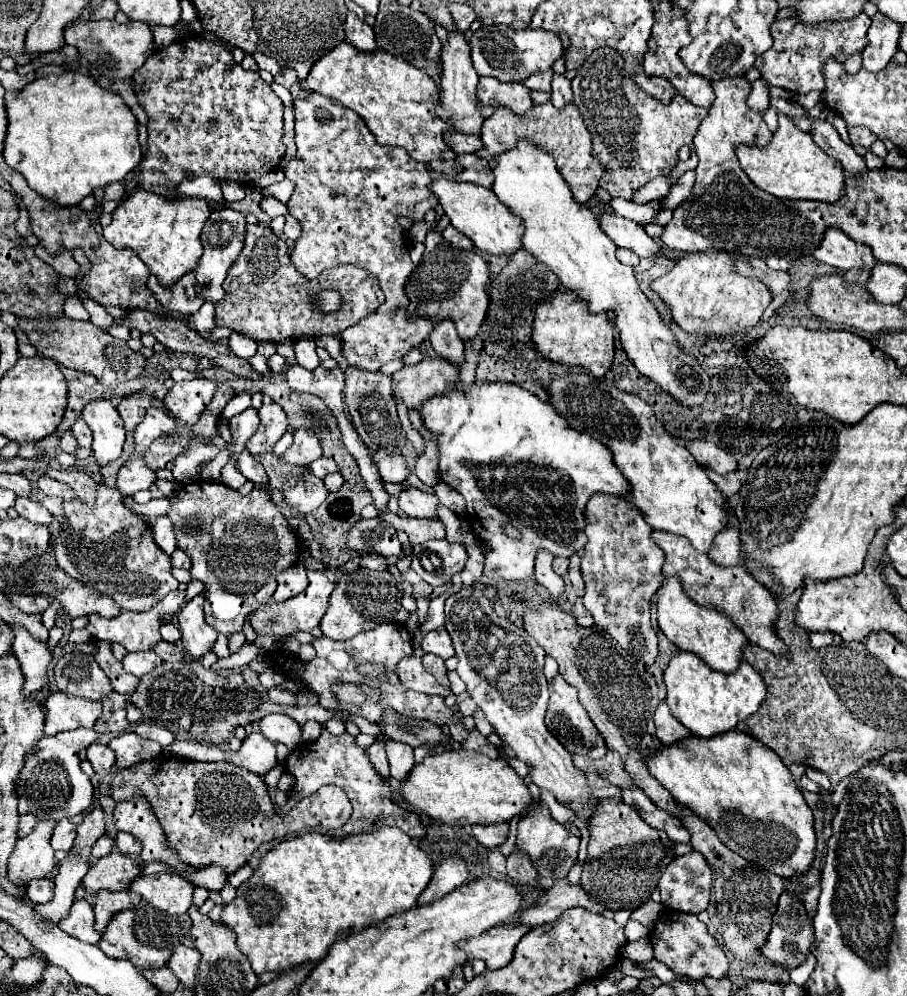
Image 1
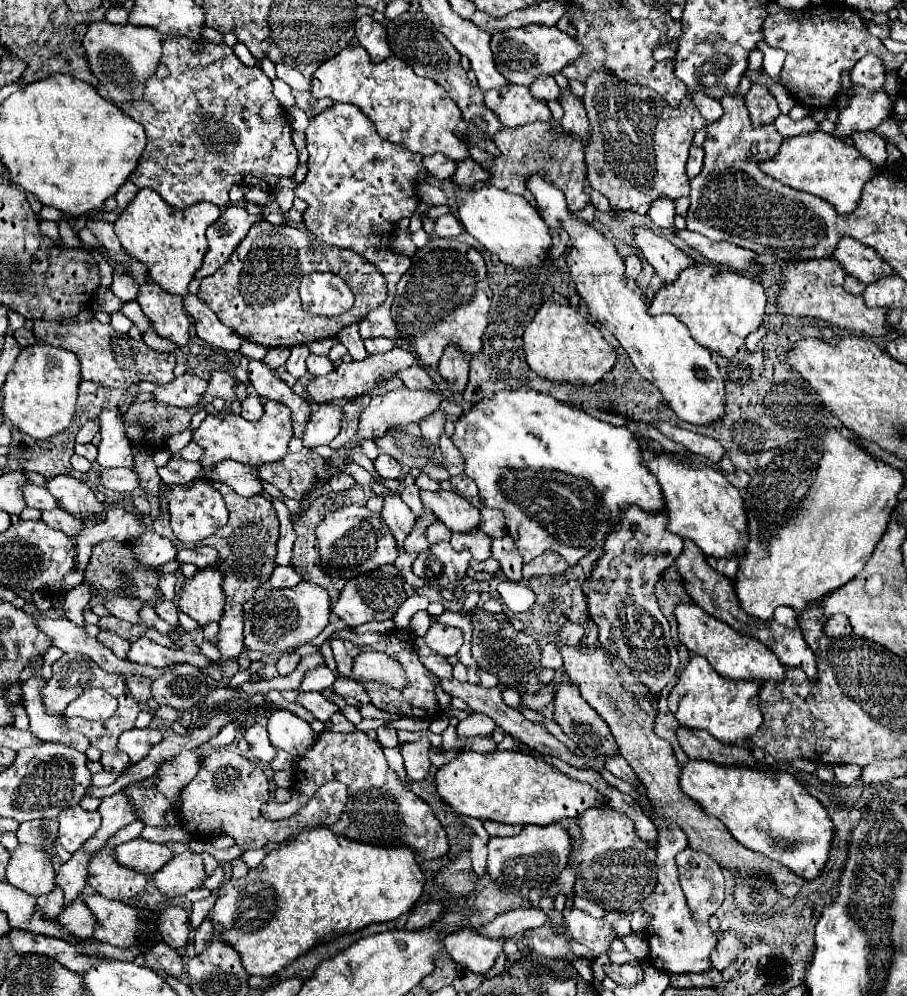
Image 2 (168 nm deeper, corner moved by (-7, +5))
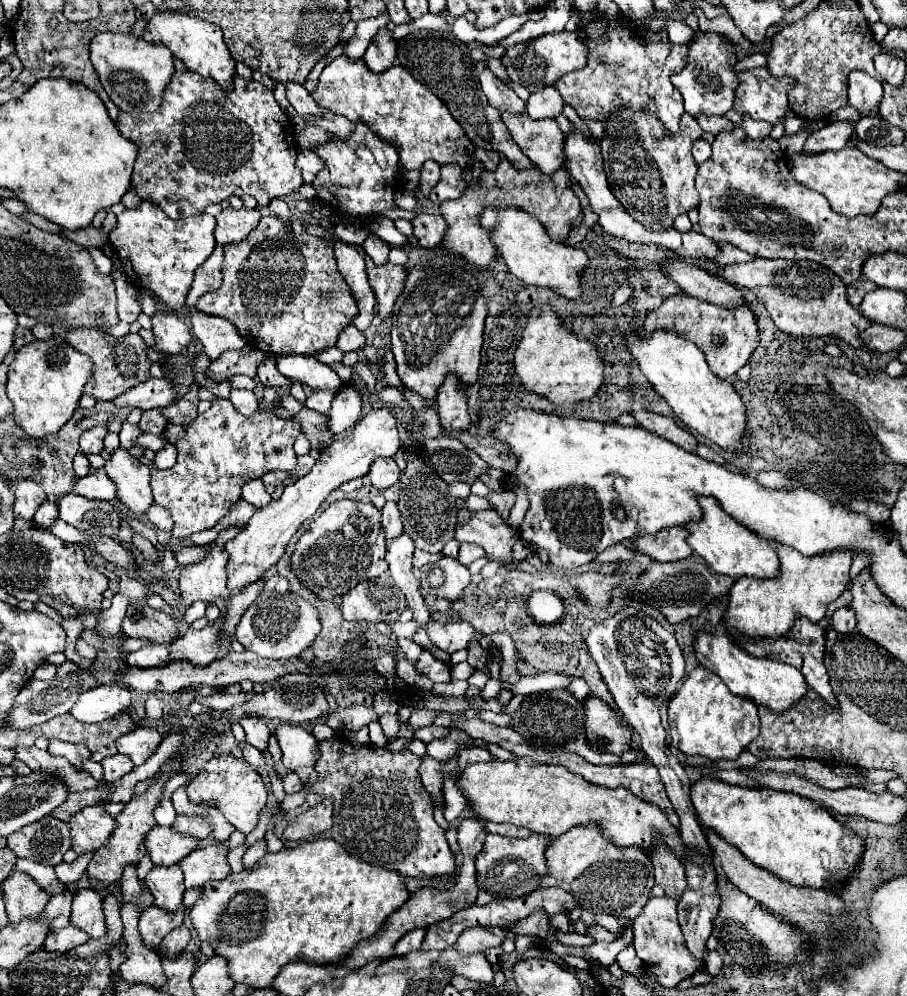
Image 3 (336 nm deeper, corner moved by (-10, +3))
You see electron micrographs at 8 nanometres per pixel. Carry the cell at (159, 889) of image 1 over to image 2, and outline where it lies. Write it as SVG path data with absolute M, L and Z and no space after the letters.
M185 850L181 854L175 854L163 870L153 874L153 880L157 888L167 896L167 898L177 898L185 896L189 890L199 888L203 880L207 878L203 858L191 850Z

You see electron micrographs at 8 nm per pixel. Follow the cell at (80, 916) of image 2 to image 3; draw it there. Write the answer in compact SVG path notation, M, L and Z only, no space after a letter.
M68 924L66 928L48 934L48 938L44 940L42 950L48 950L48 952L68 952L68 950L72 950L72 948L76 948L76 946L88 942L88 940L90 940L90 936L84 930L80 930L78 926Z

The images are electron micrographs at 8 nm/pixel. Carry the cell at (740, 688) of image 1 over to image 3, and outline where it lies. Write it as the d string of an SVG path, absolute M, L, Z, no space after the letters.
M704 666L694 668L676 696L668 704L668 724L672 744L684 754L706 756L710 760L736 760L742 750L758 736L760 718L758 706L750 698L732 694L726 684Z

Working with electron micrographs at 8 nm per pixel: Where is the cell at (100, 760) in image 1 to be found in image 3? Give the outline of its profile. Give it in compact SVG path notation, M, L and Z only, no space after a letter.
M122 754L104 758L102 766L104 766L104 780L106 782L116 782L116 780L120 780L124 774L128 774L134 768L132 760L128 756L122 756Z

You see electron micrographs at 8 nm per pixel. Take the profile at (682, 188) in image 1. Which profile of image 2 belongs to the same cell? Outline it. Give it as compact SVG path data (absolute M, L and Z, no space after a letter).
M691 146L691 154L687 160L687 176L697 176L697 172L703 166L703 148L701 146Z

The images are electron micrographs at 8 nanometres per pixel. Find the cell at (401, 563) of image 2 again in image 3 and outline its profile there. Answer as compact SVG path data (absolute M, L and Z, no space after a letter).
M414 550L414 568L422 568L426 564L438 562L440 558L442 558L442 554L434 556L434 554L428 554L428 552L422 552L422 550Z

